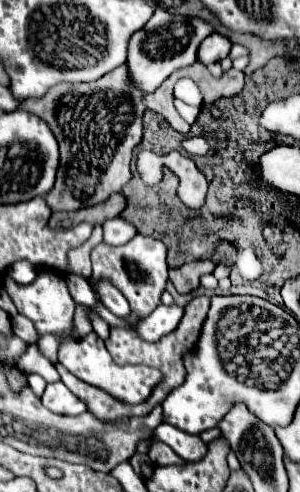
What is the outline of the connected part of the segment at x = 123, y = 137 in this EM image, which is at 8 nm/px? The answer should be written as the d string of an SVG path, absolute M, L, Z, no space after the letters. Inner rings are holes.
M193 63L191 67L183 67L165 81L165 89L159 87L151 95L143 95L141 91L127 87L125 81L127 67L121 65L119 69L103 75L99 81L91 83L59 83L51 87L45 97L41 99L27 99L19 105L21 111L39 115L43 119L57 143L59 143L59 169L55 187L45 195L47 205L51 211L77 211L81 207L91 207L103 203L109 195L121 191L131 181L131 153L135 145L141 141L143 133L143 111L151 109L163 115L171 127L189 127L177 113L173 105L173 87L177 79L191 77L199 87L203 103L210 109L221 97L235 97L243 89L243 73L231 69L223 73L221 79L211 77L205 65Z

